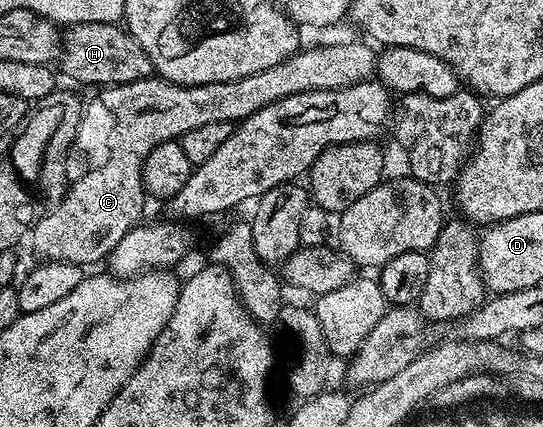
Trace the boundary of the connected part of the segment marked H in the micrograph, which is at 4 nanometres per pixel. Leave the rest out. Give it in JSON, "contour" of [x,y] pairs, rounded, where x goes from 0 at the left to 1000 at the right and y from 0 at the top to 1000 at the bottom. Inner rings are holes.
{"contour":[[[149,54],[129,61],[112,87],[114,143],[120,178],[173,204],[269,190],[282,171],[274,129],[267,129],[260,101],[252,101],[252,91],[245,91],[219,54]]]}

